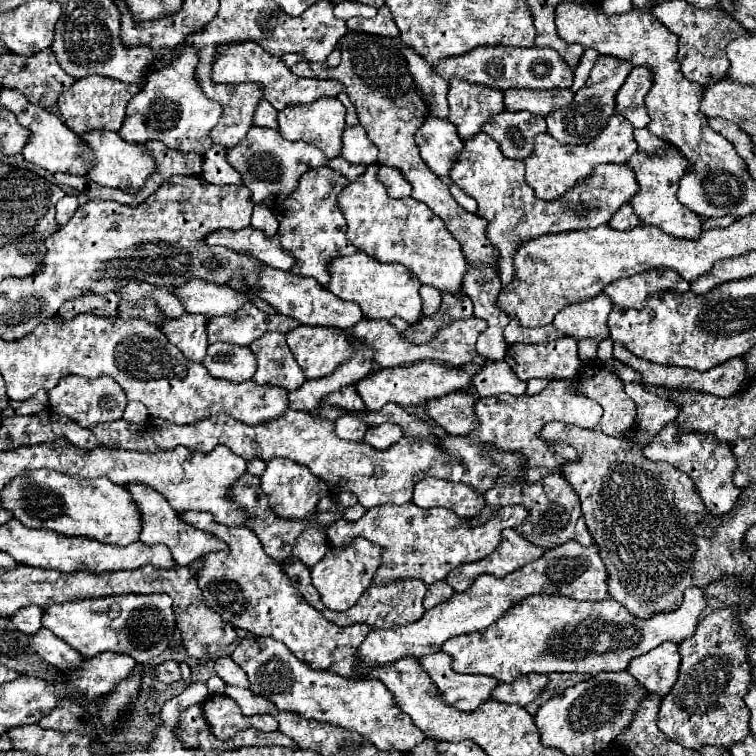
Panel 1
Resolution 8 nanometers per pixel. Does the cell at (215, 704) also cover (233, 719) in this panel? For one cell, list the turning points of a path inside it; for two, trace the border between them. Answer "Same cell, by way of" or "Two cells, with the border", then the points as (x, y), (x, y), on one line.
Same cell, by way of (221, 720)

